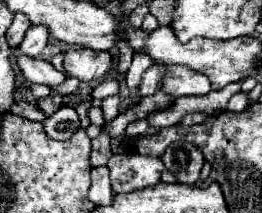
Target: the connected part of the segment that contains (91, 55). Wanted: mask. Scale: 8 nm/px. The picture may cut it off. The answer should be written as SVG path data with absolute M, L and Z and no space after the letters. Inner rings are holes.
M69 48L65 52L65 72L67 76L75 76L81 82L103 80L111 68L113 58L109 52L91 50L91 48Z

